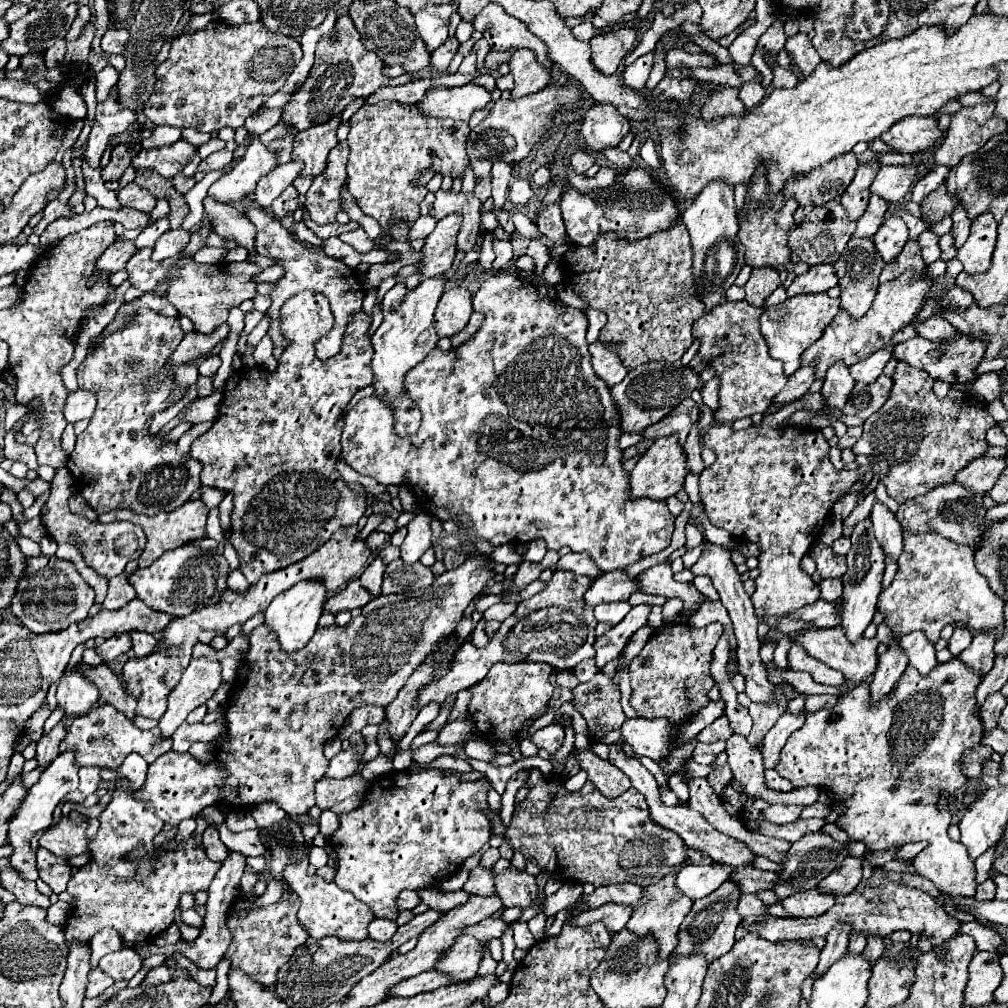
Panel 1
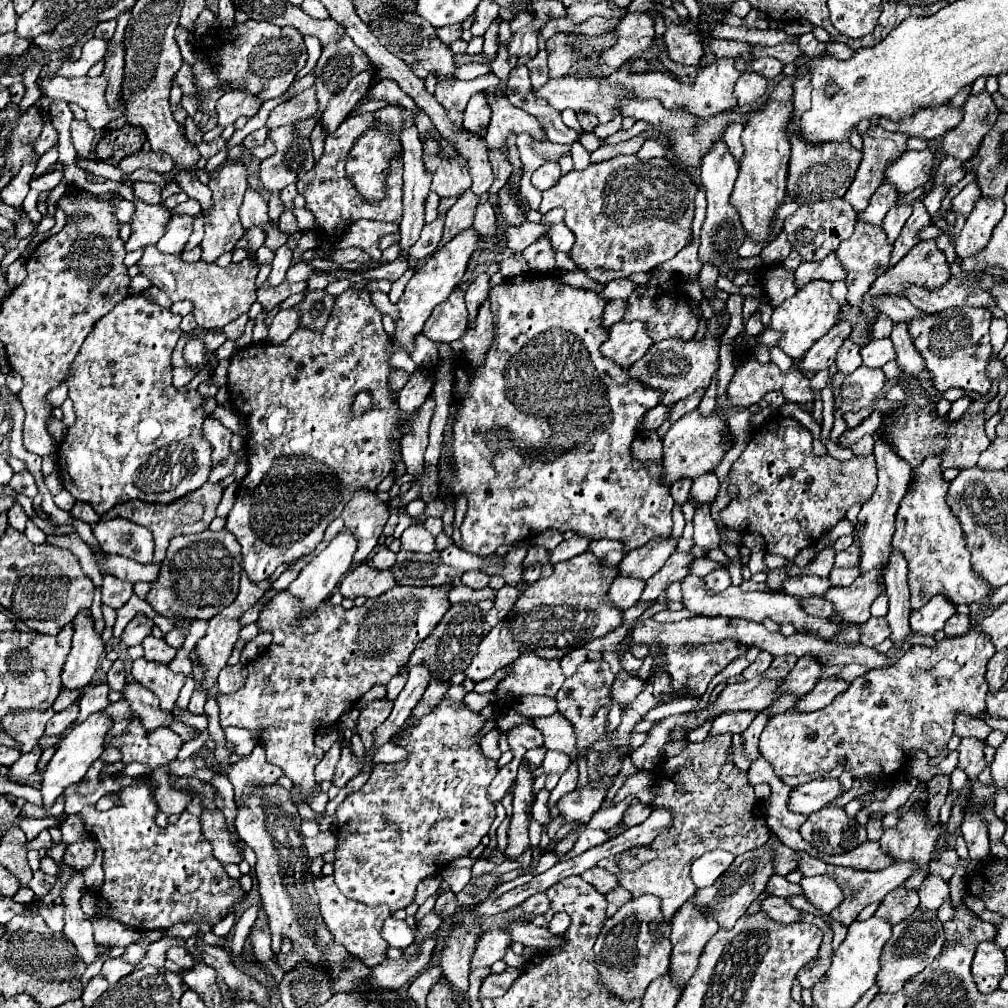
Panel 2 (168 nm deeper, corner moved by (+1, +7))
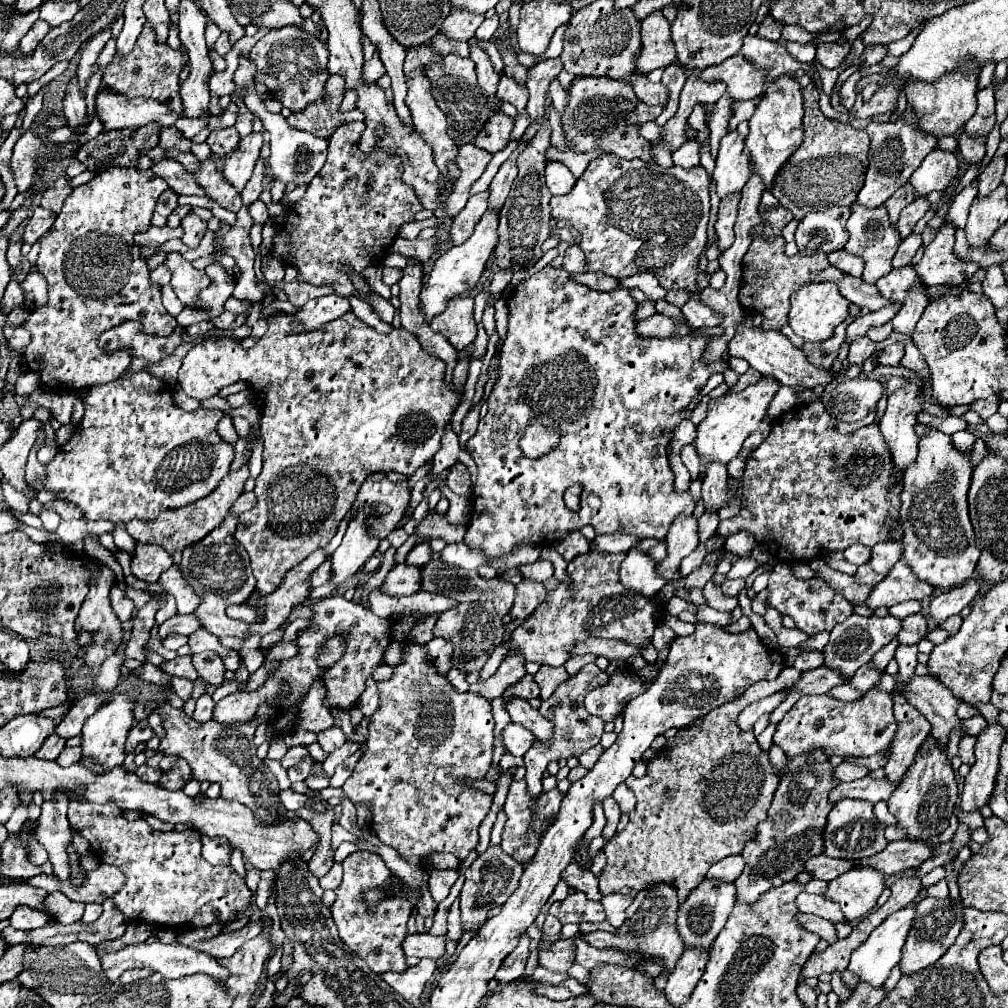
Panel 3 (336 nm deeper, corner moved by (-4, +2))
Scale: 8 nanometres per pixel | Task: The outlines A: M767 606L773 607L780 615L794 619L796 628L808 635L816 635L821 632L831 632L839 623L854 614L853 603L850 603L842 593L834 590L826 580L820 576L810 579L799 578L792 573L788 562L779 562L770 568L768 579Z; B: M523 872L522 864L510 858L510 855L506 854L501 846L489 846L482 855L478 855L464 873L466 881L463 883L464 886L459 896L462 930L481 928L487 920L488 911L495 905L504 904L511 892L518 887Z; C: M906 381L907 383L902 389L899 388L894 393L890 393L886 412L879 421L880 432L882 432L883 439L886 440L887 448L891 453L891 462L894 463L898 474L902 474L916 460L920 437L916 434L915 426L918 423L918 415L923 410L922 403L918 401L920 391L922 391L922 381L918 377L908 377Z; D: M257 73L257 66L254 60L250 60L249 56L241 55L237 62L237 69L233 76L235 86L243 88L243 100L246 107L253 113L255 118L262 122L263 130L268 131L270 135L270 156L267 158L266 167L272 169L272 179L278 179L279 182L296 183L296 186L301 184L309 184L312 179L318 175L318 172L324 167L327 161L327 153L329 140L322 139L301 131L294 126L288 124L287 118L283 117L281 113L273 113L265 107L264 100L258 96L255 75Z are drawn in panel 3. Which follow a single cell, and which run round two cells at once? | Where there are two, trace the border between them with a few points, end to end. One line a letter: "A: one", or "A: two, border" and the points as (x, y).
A: one
B: one
C: one
D: one

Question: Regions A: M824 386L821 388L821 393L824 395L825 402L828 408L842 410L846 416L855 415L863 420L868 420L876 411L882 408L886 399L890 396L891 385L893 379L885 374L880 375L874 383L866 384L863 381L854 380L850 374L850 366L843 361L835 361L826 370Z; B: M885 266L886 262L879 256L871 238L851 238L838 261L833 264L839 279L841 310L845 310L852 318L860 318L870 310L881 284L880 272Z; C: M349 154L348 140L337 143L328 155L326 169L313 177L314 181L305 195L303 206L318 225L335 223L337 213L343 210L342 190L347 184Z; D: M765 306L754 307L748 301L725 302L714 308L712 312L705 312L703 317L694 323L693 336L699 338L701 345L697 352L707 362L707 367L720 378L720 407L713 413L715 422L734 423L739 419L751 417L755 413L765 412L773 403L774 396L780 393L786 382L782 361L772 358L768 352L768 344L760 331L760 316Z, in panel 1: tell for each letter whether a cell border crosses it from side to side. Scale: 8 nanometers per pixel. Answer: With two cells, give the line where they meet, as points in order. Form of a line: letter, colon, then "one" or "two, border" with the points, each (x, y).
A: two, border (857, 382), (851, 389), (841, 409)
B: one
C: one
D: one

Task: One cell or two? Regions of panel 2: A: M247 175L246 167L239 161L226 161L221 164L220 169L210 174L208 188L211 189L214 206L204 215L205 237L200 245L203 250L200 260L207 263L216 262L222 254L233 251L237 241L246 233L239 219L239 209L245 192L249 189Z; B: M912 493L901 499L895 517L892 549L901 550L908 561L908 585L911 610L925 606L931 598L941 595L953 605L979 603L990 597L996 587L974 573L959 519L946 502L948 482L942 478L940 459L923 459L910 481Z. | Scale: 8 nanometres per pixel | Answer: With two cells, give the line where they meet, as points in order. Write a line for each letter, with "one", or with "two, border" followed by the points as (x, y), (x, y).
A: one
B: one

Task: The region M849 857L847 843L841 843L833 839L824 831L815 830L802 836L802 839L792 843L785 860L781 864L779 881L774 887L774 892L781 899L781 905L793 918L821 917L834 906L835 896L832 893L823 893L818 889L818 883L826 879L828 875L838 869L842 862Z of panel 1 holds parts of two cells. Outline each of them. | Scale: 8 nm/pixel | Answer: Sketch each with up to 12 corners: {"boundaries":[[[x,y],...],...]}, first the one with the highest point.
{"boundaries":[[[815,830],[792,843],[774,892],[817,887],[849,857]],[[817,887],[782,897],[793,918],[821,917],[835,896]]]}

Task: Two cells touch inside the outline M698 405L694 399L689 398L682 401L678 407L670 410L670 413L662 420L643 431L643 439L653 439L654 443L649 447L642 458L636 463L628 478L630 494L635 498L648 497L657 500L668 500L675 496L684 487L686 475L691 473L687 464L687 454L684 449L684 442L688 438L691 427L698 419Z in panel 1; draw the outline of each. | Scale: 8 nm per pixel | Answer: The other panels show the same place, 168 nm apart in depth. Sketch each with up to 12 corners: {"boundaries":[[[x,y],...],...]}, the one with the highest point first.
{"boundaries":[[[686,399],[658,423],[644,430],[643,439],[678,436],[684,446],[700,409]],[[678,436],[654,440],[628,478],[630,494],[668,500],[691,473]]]}

